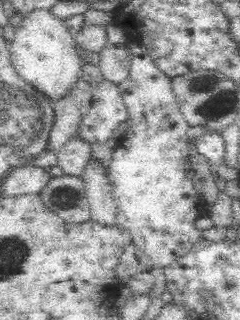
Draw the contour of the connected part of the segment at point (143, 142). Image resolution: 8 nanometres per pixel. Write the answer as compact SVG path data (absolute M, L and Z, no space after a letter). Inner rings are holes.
M129 39L127 44L130 47L133 57L128 76L119 84L119 91L124 100L125 106L127 107L127 118L125 123L128 128L122 132L119 137L119 144L113 149L111 158L107 162L108 179L110 180L110 185L113 187L112 195L114 204L116 205L115 224L129 232L129 235L132 237L133 245L140 254L150 257L152 265L163 268L170 265L172 262L179 260L201 238L200 231L196 229L194 222L196 222L198 217L204 215L206 204L201 197L201 194L198 193L198 189L196 189L196 181L194 181L194 178L192 178L192 176L184 178L184 176L188 174L188 170L174 170L176 166L182 166L180 158L189 158L187 132L190 126L187 124L183 118L182 112L179 110L178 102L173 93L172 79L169 76L166 76L165 72L162 72L160 68L156 66L156 63L152 60L150 54L148 54L148 49L142 43ZM168 174L172 174L172 176L174 176L174 174L176 174L176 176L178 176L178 174L184 174L184 176L178 176L178 178L174 178L176 182L170 182Z

